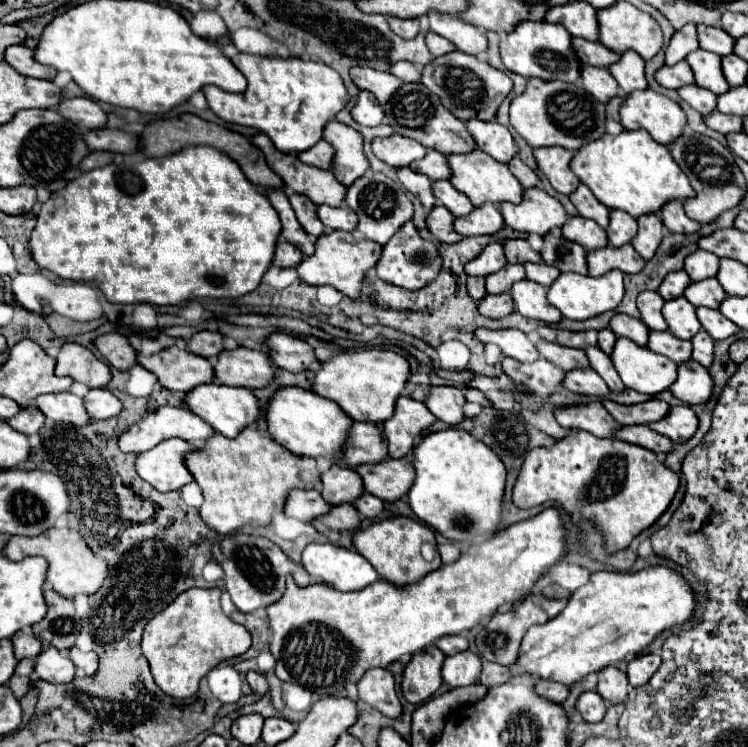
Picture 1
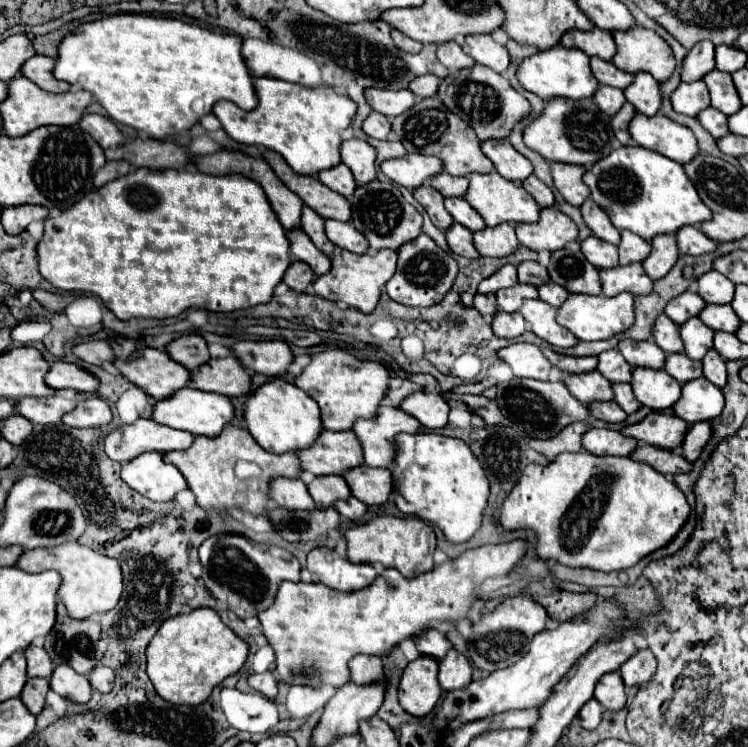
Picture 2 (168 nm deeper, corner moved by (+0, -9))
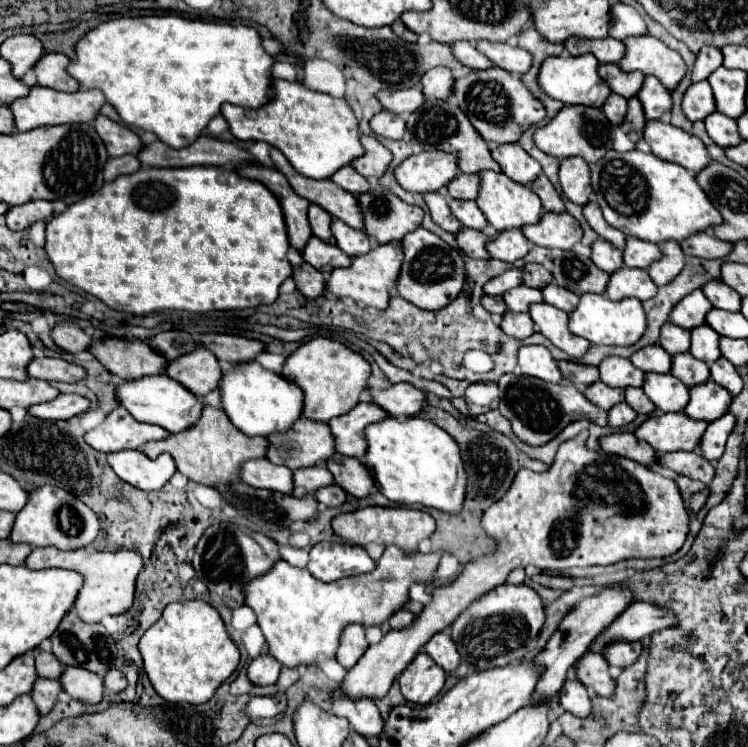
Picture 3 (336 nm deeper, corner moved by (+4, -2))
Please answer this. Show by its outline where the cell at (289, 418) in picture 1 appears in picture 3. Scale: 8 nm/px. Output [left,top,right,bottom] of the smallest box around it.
[220,362,302,436]

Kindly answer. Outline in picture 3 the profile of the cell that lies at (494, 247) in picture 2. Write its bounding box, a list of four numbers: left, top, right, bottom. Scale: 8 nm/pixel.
[486,230,532,264]

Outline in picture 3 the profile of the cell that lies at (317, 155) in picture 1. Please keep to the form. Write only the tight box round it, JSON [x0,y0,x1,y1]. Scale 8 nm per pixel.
[330,164,370,194]

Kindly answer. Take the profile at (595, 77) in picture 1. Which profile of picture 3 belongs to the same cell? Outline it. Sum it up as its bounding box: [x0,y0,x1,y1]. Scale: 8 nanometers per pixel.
[602,92,626,124]

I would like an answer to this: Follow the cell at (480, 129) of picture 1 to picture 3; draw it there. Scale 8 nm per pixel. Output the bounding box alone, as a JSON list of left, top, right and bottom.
[490,142,540,184]

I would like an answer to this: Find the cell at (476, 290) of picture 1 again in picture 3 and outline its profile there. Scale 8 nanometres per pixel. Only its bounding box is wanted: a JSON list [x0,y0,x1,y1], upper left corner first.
[482,296,506,316]

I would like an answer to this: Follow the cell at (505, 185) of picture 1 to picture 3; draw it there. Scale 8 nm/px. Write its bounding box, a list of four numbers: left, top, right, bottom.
[476,170,544,232]

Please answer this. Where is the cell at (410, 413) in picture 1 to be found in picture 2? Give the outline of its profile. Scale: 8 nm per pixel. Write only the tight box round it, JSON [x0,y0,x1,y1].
[352,407,420,469]

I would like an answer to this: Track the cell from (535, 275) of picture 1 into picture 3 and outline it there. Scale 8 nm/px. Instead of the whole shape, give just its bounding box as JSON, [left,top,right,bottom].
[542,284,578,312]

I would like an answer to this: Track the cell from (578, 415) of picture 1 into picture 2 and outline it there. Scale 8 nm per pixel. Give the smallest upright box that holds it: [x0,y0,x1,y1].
[582,429,638,457]

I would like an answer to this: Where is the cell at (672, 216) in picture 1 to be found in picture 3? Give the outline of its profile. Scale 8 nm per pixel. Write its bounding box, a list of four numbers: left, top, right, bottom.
[680,230,732,258]

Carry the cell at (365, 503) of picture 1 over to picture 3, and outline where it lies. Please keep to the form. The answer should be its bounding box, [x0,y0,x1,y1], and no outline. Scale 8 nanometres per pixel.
[314,486,346,508]

